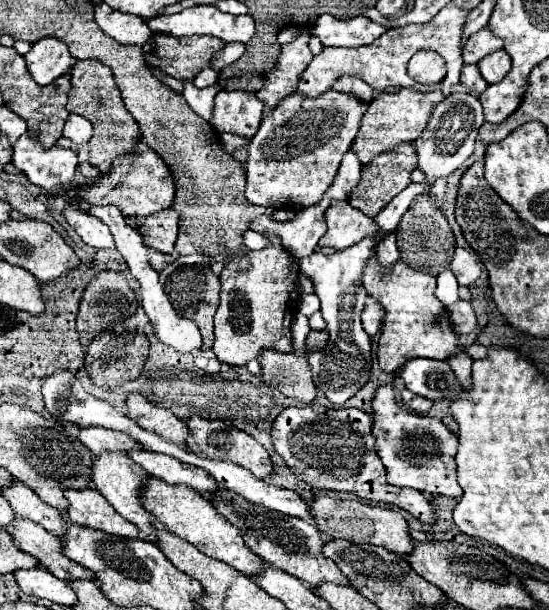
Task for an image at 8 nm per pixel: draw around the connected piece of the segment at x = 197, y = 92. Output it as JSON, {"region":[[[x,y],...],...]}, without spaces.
{"region":[[[182,81],[184,83],[184,99],[188,101],[188,105],[200,115],[204,117],[206,121],[210,119],[210,111],[212,111],[212,105],[214,105],[214,95],[220,91],[218,85],[212,85],[212,87],[206,87],[206,89],[198,89],[194,87],[192,81]]]}

